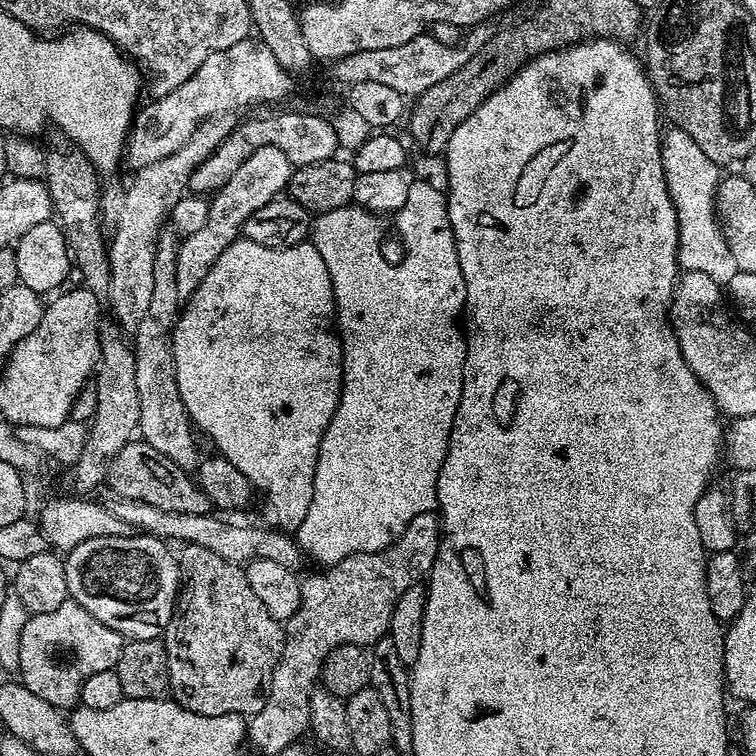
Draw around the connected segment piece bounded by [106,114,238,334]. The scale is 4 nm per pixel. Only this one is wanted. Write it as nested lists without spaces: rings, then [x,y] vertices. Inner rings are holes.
[[[229,114],[202,122],[190,136],[190,142],[182,146],[182,150],[174,150],[174,154],[150,166],[135,169],[133,176],[136,177],[133,178],[132,185],[129,183],[125,187],[125,205],[114,223],[116,237],[111,237],[108,246],[110,286],[106,297],[106,304],[112,307],[111,319],[125,333],[135,333],[138,322],[142,322],[142,318],[146,318],[146,310],[150,310],[150,298],[154,295],[154,254],[173,206],[189,191],[188,183],[195,168],[206,162],[235,133],[238,127],[236,119],[235,115]]]

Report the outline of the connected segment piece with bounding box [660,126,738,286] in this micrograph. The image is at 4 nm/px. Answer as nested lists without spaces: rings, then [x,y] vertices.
[[[675,126],[669,127],[663,133],[660,153],[670,198],[673,202],[678,202],[676,258],[680,261],[681,269],[684,272],[706,274],[706,278],[710,278],[716,284],[727,286],[738,272],[738,262],[734,262],[730,246],[726,246],[724,230],[720,227],[720,217],[716,214],[716,191],[722,179],[721,165],[710,162],[710,158],[706,158],[704,151],[699,148],[698,142],[694,142],[694,138],[686,134],[686,130]]]

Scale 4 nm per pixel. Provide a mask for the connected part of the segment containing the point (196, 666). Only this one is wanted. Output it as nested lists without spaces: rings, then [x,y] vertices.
[[[197,544],[187,545],[183,550],[185,551],[184,557],[181,555],[178,560],[182,583],[176,597],[176,611],[173,612],[172,621],[168,623],[168,629],[164,631],[162,637],[168,659],[168,686],[171,699],[175,700],[177,704],[181,704],[186,710],[198,714],[217,716],[218,714],[234,714],[236,712],[239,716],[251,718],[258,710],[262,710],[262,706],[266,706],[268,691],[272,689],[272,675],[278,666],[278,658],[282,654],[282,646],[284,645],[284,624],[274,619],[270,610],[266,610],[262,598],[258,598],[258,594],[254,594],[254,590],[250,590],[250,582],[241,565],[226,562],[226,558],[214,554],[214,550],[206,550]]]

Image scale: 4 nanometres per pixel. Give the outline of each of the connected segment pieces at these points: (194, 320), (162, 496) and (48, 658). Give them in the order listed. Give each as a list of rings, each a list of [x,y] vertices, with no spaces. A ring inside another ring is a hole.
[[[237,238],[230,247],[222,250],[218,262],[214,262],[214,266],[193,296],[187,297],[172,330],[172,353],[178,394],[188,412],[189,420],[199,431],[201,428],[212,439],[212,444],[216,447],[213,449],[219,455],[234,462],[234,466],[238,466],[238,470],[246,474],[246,478],[259,495],[261,492],[262,495],[268,496],[268,504],[276,515],[275,523],[283,531],[295,534],[298,526],[302,526],[306,510],[310,510],[310,502],[314,498],[314,470],[318,462],[322,434],[326,434],[326,426],[330,426],[330,418],[334,418],[334,410],[340,404],[340,384],[344,381],[344,347],[340,345],[340,333],[336,327],[336,299],[330,282],[330,270],[326,270],[322,254],[318,254],[318,250],[310,242],[295,244],[289,248],[271,248],[258,246],[258,242]]]
[[[133,439],[132,443],[112,459],[108,467],[107,487],[112,487],[113,497],[134,502],[146,502],[158,506],[163,512],[185,512],[186,514],[209,515],[213,511],[212,503],[206,498],[200,485],[186,470],[174,466],[166,454],[158,454],[154,446],[144,443],[143,439]]]
[[[70,598],[62,602],[58,610],[46,610],[46,614],[29,615],[28,621],[22,626],[21,638],[18,641],[19,683],[24,684],[26,690],[30,690],[30,694],[38,694],[38,698],[50,702],[50,706],[61,710],[71,710],[77,707],[82,682],[86,682],[90,674],[98,674],[98,670],[115,668],[125,643],[125,637],[110,630],[110,626],[98,622],[98,618],[91,616],[81,604],[77,604]]]

